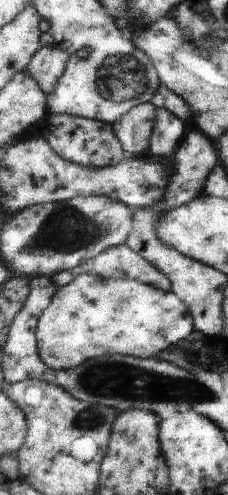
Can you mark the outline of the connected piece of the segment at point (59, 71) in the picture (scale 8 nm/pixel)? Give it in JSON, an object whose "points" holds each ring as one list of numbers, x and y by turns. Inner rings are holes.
{"points":[[56,45,42,47,29,67,30,74,40,83,45,92,50,95,60,86,68,61,72,58,70,52]]}

